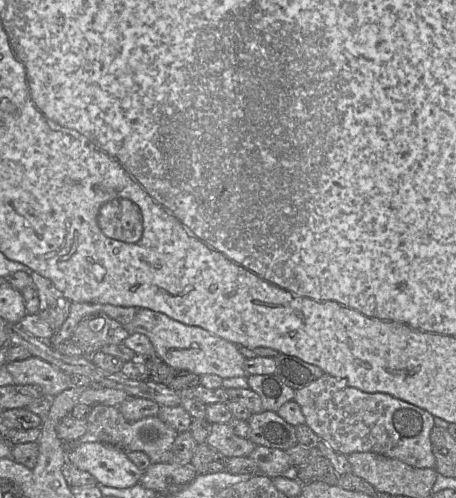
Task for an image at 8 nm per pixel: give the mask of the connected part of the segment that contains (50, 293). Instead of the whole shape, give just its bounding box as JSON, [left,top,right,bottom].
[30,271,72,332]

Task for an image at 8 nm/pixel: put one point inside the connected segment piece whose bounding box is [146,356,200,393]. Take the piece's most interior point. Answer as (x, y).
(182, 381)

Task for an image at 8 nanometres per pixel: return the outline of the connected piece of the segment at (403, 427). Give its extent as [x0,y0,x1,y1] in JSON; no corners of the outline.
[294,374,435,469]

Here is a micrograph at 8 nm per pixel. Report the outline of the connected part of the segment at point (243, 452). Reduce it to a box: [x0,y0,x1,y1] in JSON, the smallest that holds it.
[206,424,256,458]

